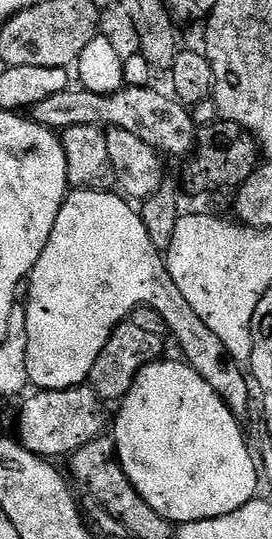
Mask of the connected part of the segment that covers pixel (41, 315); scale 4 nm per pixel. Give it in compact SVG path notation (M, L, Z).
M73 190L68 193L63 202L63 206L59 210L59 218L55 218L55 230L51 230L51 238L47 238L47 246L43 246L43 254L39 254L39 262L35 262L32 272L27 277L27 289L29 288L29 301L23 304L25 310L25 329L27 330L27 360L29 370L29 383L34 389L42 392L50 392L51 390L67 390L84 385L89 379L91 370L95 366L95 362L99 358L99 354L103 354L103 346L107 346L107 338L111 338L111 334L120 325L126 323L132 317L136 308L152 306L156 312L163 314L163 325L166 329L173 331L175 339L181 343L181 348L185 351L184 359L190 368L196 370L199 375L204 378L211 386L211 390L215 390L215 394L219 394L224 400L226 406L235 414L242 414L249 408L249 384L251 388L251 380L243 369L242 361L235 359L227 350L227 346L223 346L223 342L219 342L219 338L214 332L208 328L207 322L203 322L203 318L199 318L199 314L195 314L195 310L187 303L187 298L183 298L183 294L179 290L179 286L175 286L175 282L169 273L169 265L166 257L163 255L162 249L155 246L155 242L151 242L151 234L147 230L147 226L141 220L141 213L124 195L118 194L116 191L107 192L86 192L84 190Z

